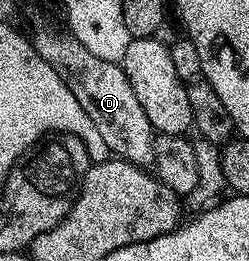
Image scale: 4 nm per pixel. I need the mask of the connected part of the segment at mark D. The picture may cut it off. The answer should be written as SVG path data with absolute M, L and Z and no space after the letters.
M49 21L35 22L33 33L34 51L44 61L51 63L51 67L55 67L55 75L59 75L59 79L67 83L71 95L79 99L79 107L83 107L91 123L99 127L99 135L103 135L103 143L107 143L110 154L133 165L152 166L155 130L147 115L143 115L143 107L135 91L131 91L124 68L116 61L91 55L91 51L87 51L87 47L83 47L83 43L79 43L68 32L57 33L56 27Z

